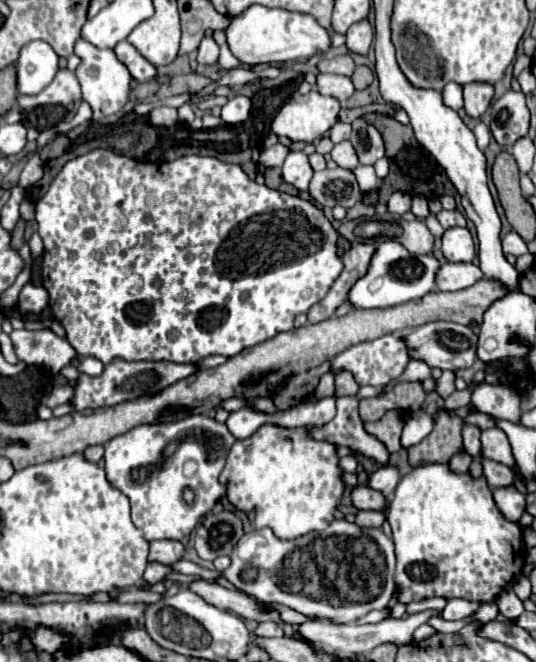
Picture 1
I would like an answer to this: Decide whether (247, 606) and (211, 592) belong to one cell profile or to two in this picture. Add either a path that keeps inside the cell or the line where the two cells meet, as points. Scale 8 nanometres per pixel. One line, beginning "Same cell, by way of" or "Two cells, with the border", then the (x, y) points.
Same cell, by way of (229, 595)

